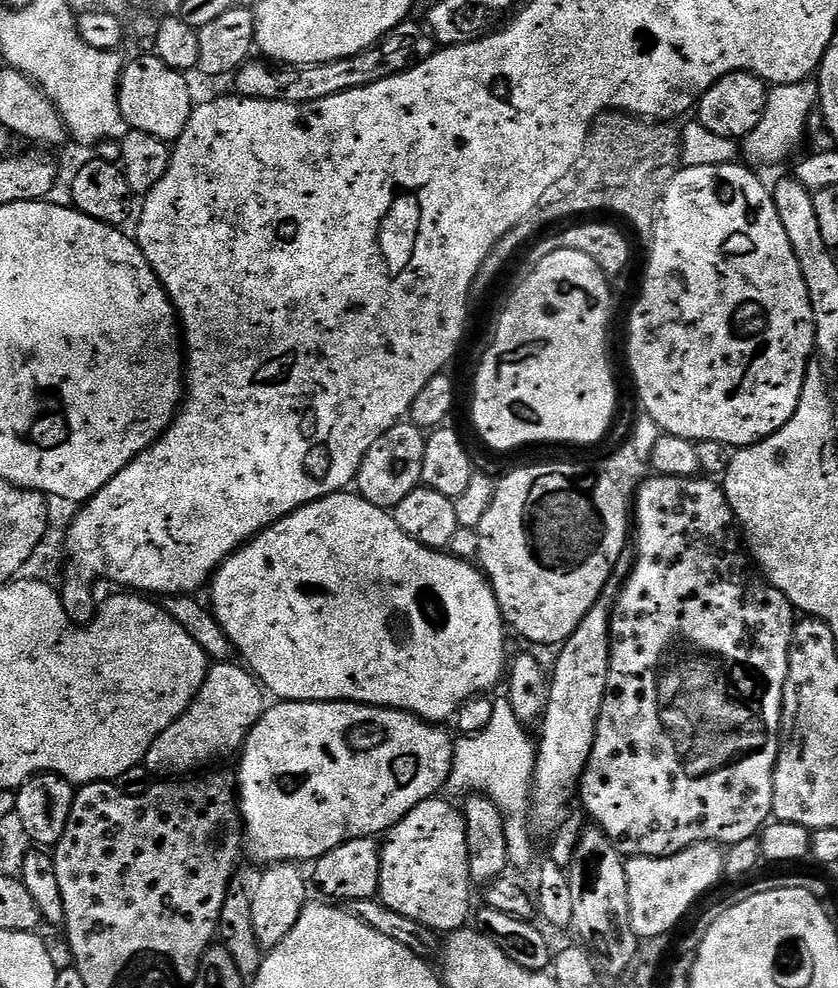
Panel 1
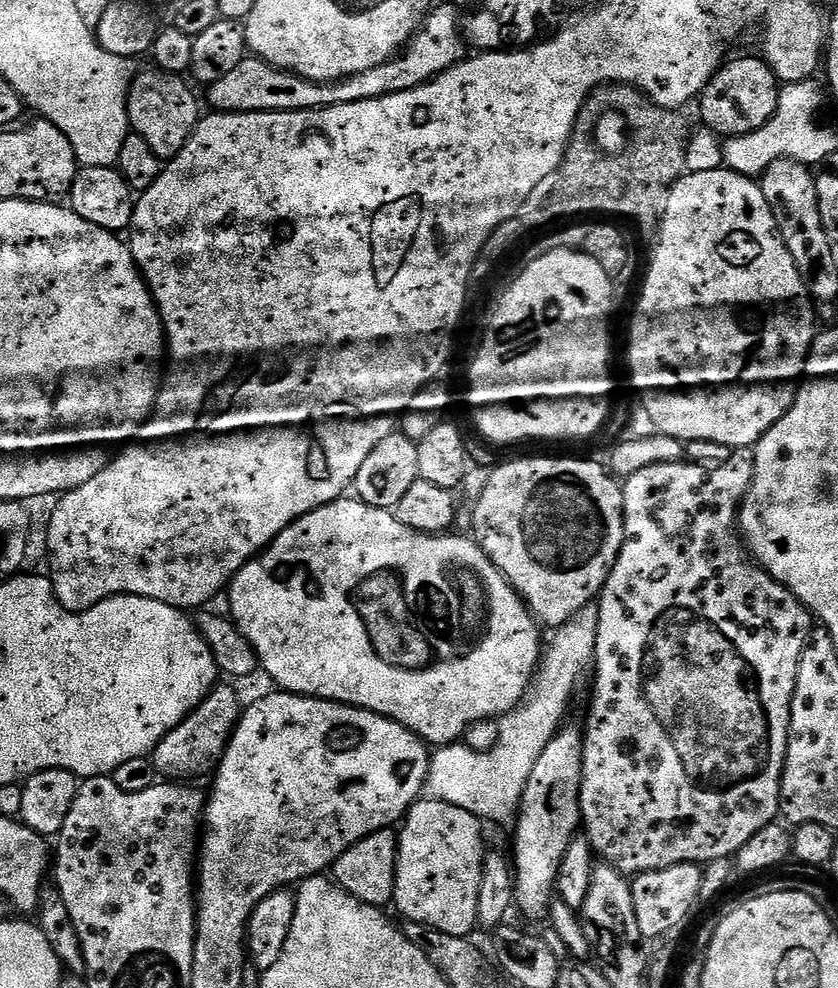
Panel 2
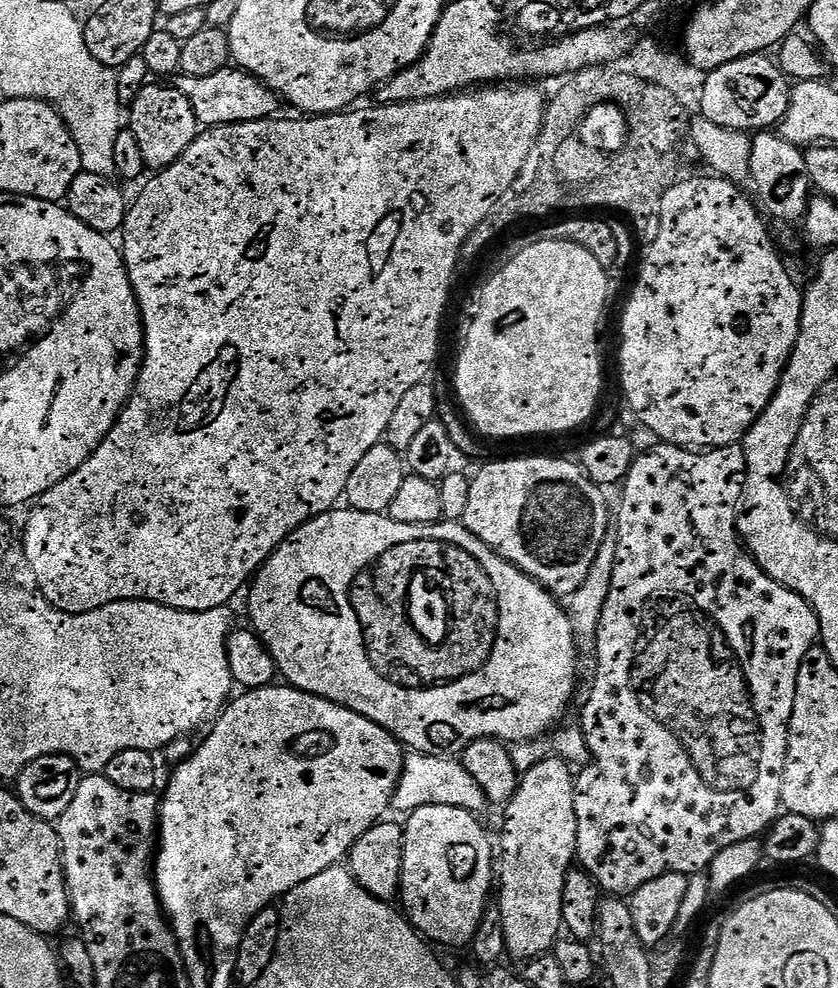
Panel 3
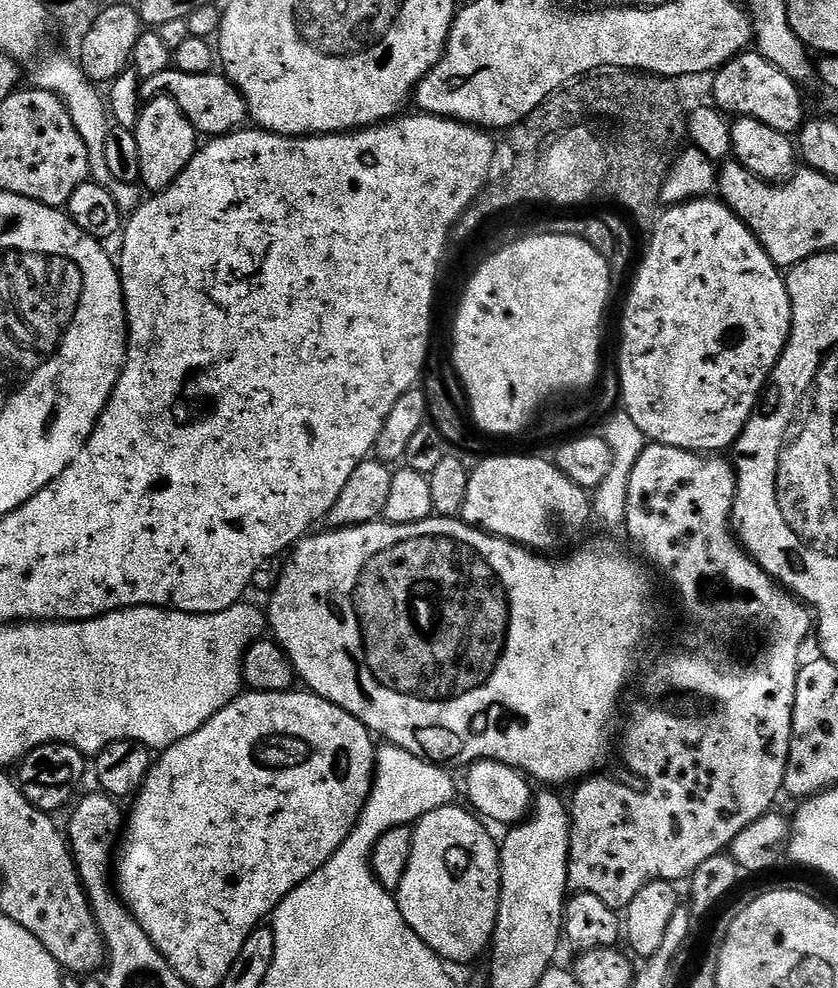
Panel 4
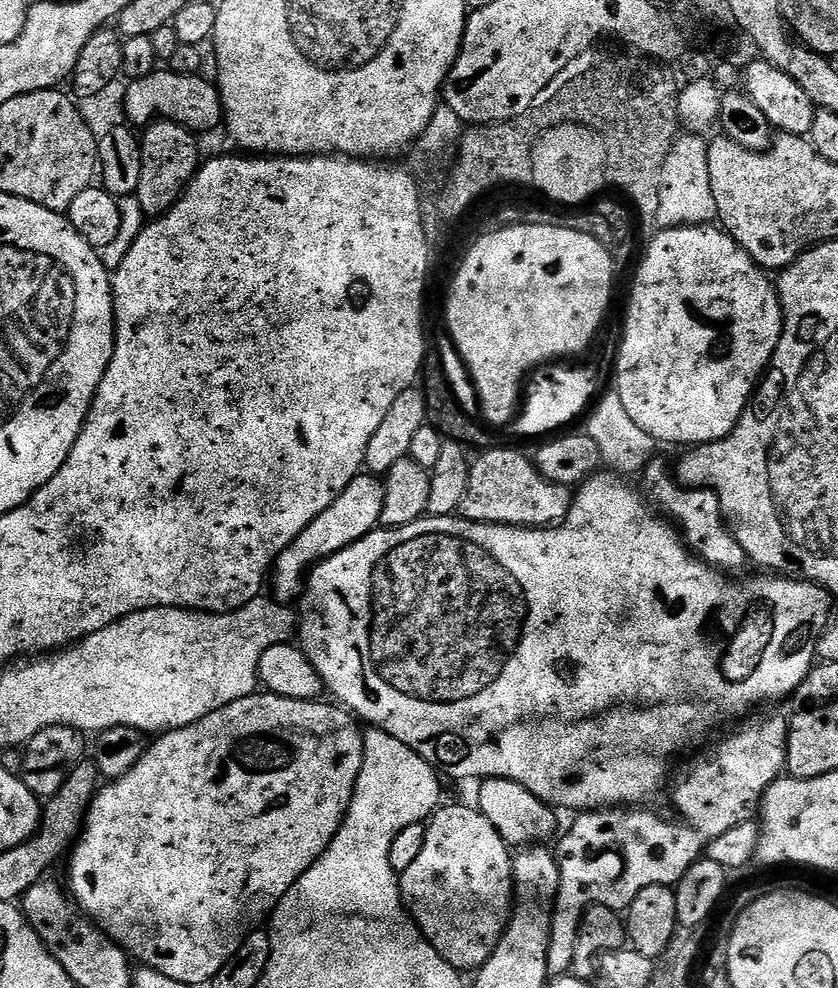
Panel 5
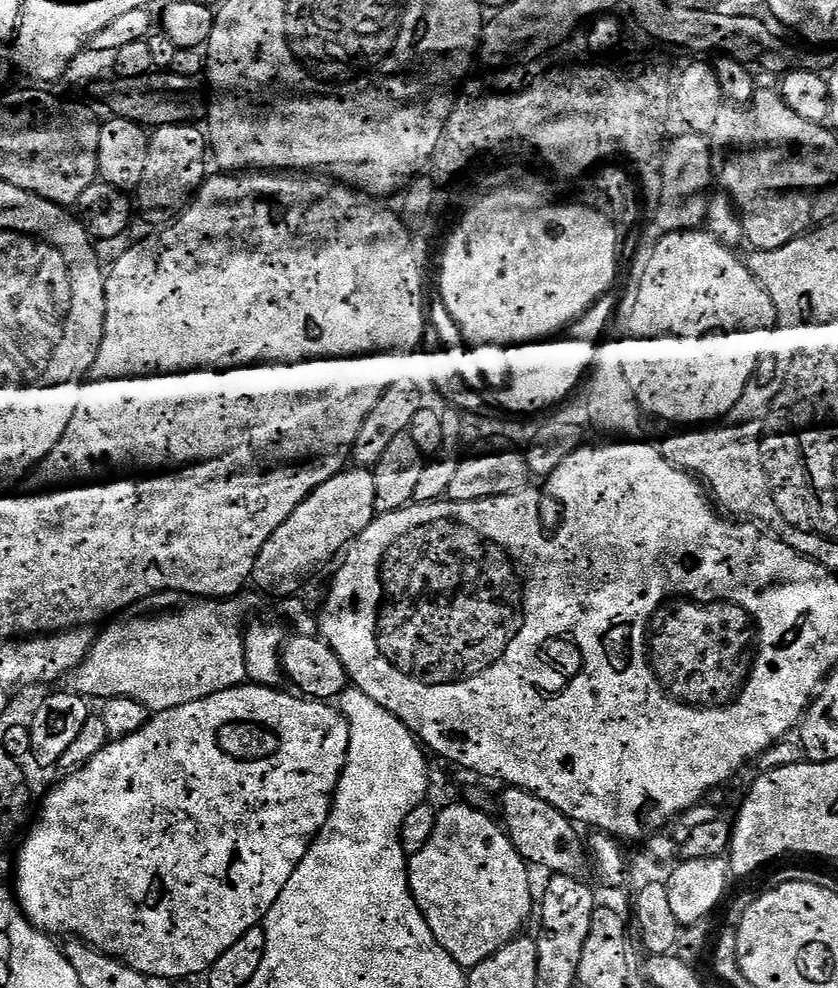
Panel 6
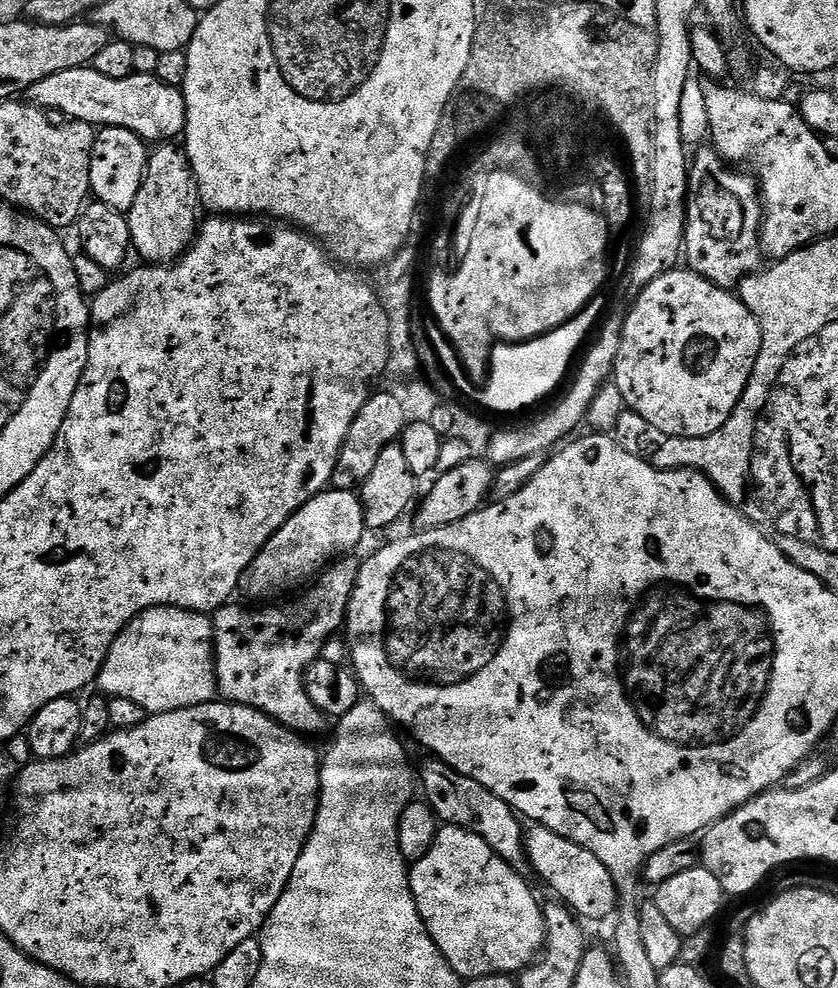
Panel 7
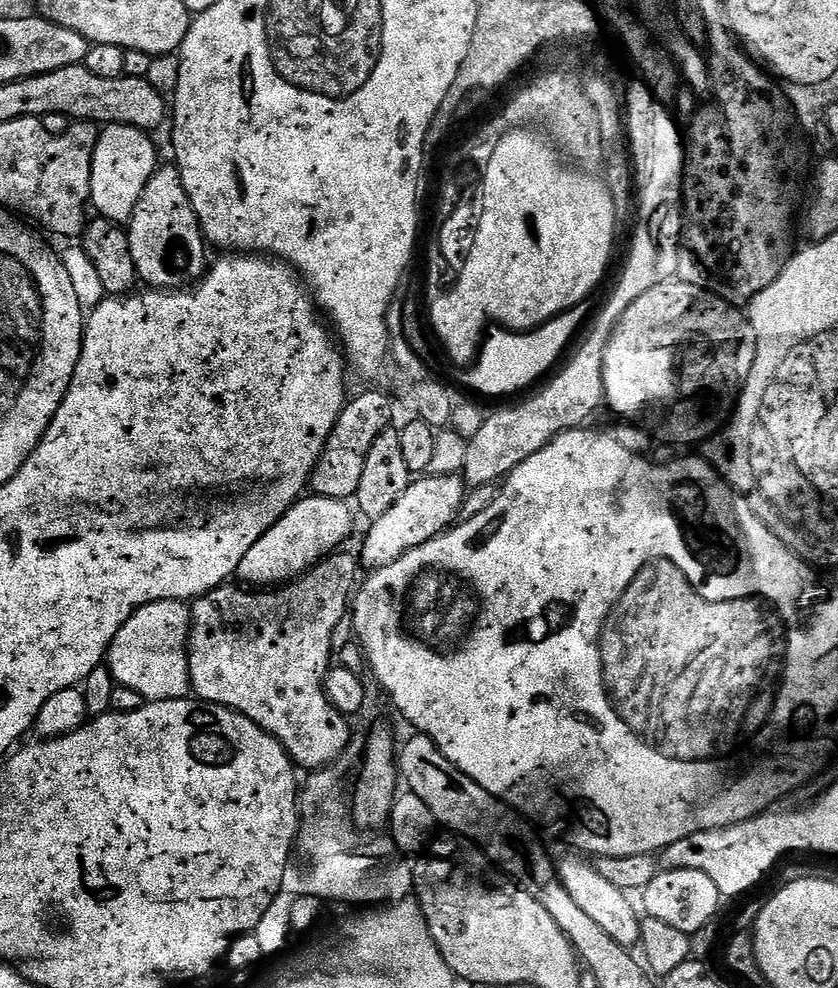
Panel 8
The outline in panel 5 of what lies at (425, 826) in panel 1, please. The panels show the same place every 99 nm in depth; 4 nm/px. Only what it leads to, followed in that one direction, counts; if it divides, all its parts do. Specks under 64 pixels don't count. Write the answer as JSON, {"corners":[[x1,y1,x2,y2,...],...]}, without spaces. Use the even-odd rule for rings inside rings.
{"corners":[[447,804,437,808,427,821,426,842,422,842,418,859,411,864,410,870,399,873,400,895,404,897,404,907,420,927,421,934,432,943,442,958,446,958,446,962,450,962,450,966,458,970,479,970,490,954,494,954,512,916,514,856,510,845,500,837,498,830,494,830,494,826,490,826,479,807]]}

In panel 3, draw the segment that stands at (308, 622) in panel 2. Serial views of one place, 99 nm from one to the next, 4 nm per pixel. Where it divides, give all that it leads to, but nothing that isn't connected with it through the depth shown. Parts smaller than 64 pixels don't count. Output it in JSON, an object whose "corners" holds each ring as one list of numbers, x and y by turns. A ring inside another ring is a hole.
{"corners":[[351,510,326,511,320,516,308,521,295,532,289,535,288,539,264,561,259,572,256,573,251,581,250,589,252,593,248,596,248,616,252,619,250,628,260,637,261,642,272,655,274,663,281,677,285,676,287,683,293,688,298,688,302,692,309,692,311,696,321,696,327,700,333,700,336,704,343,704,344,707,370,718,378,726,386,729,390,735,396,737,405,749,421,756,442,756,445,758,456,758,463,753,468,745,475,743,476,740,498,740,508,746,517,744,527,744,535,742,548,732,556,724,556,719,568,708,568,703,572,700,572,695,576,692,576,656,578,657,578,645,576,637,572,635,572,617,562,607,561,601,553,596,548,589,543,588,537,580,531,580,525,572,518,570,509,562,502,559,490,546,483,544,473,532,469,532,460,522,441,522,439,524,403,524,394,522,391,516,378,512,354,512]]}

